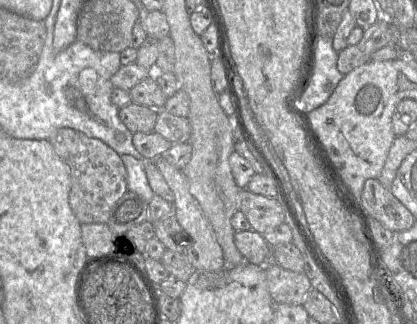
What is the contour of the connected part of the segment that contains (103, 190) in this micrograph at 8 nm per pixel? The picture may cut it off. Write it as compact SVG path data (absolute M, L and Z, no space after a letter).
M59 128L48 138L54 152L68 166L69 204L77 220L83 223L107 223L118 199L128 190L127 171L120 155L97 138L72 128Z

